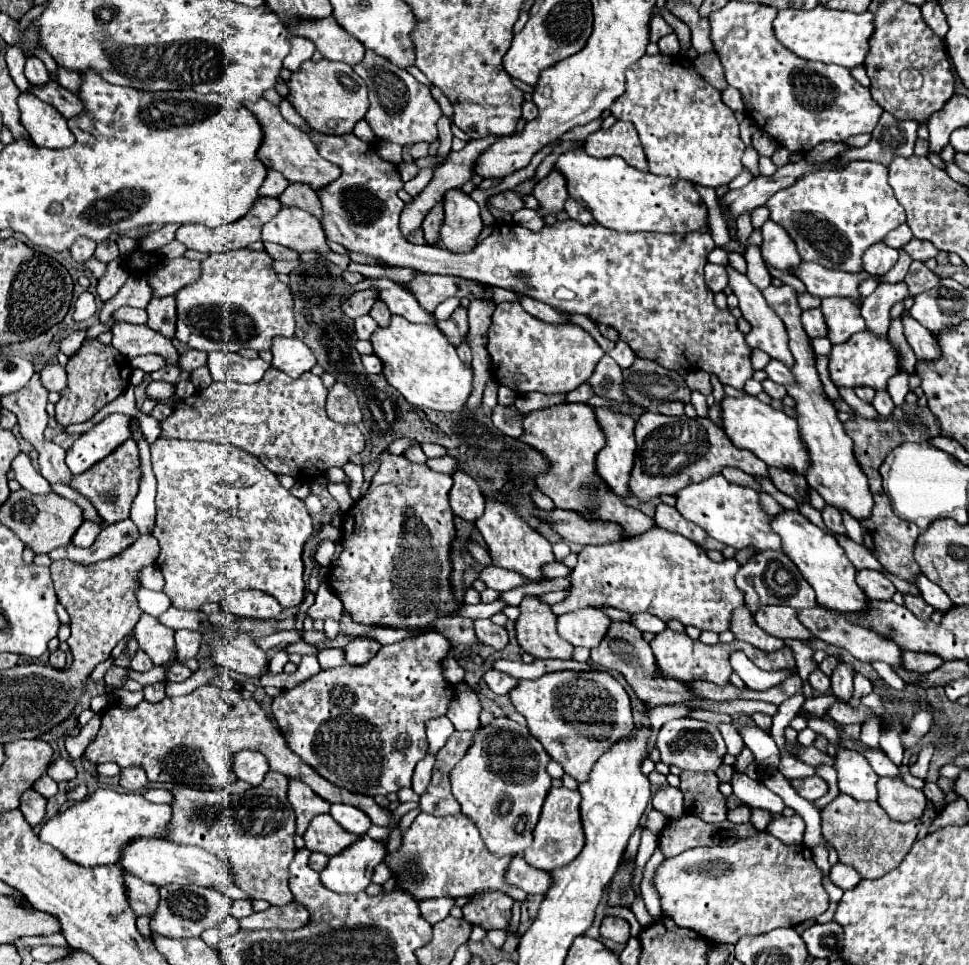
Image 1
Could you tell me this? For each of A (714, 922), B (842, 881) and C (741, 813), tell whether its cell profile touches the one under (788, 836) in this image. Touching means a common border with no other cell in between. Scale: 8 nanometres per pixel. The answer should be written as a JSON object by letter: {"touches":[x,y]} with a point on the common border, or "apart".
{"A":{"touches":[779,840]},"B":"apart","C":"apart"}

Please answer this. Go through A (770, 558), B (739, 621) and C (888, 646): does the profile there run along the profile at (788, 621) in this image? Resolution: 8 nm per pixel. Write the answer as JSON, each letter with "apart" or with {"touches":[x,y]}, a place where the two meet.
{"A":{"touches":[776,605]},"B":{"touches":[765,630]},"C":{"touches":[804,625]}}

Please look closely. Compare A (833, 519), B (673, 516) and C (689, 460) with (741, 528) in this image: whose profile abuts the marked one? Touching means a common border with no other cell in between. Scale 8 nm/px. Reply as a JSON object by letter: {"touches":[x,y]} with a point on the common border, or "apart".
{"A":"apart","B":{"touches":[691,520]},"C":{"touches":[697,482]}}

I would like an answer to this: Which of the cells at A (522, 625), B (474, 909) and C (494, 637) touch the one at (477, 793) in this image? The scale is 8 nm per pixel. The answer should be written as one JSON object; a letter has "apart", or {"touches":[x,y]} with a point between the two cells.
{"A":"apart","B":"apart","C":"apart"}

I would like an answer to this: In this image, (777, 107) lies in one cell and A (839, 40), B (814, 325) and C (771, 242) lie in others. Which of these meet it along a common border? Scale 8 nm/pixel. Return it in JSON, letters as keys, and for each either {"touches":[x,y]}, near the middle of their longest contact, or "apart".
{"A":{"touches":[797,54]},"B":"apart","C":"apart"}

